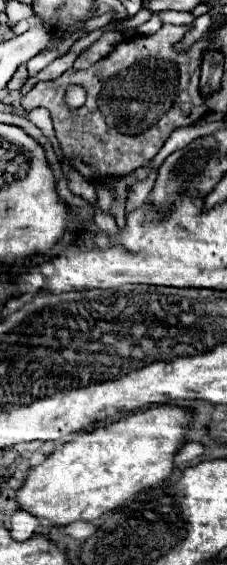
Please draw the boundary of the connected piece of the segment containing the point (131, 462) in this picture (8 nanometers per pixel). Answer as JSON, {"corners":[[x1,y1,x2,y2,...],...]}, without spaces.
{"corners":[[154,406,66,442,42,464,28,470,24,484,16,492,18,508,40,520,48,520,52,526,100,518,140,490,172,474,172,458,184,442,188,422,190,412,184,408]]}

